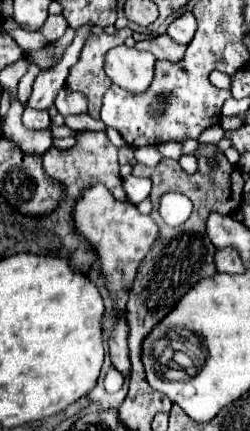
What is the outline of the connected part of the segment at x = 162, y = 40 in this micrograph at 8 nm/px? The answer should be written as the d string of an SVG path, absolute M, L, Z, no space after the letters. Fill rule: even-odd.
M159 35L153 37L149 41L139 41L135 43L135 49L139 51L149 51L153 53L157 59L169 59L169 61L179 61L187 49L187 45L175 43L169 35Z

